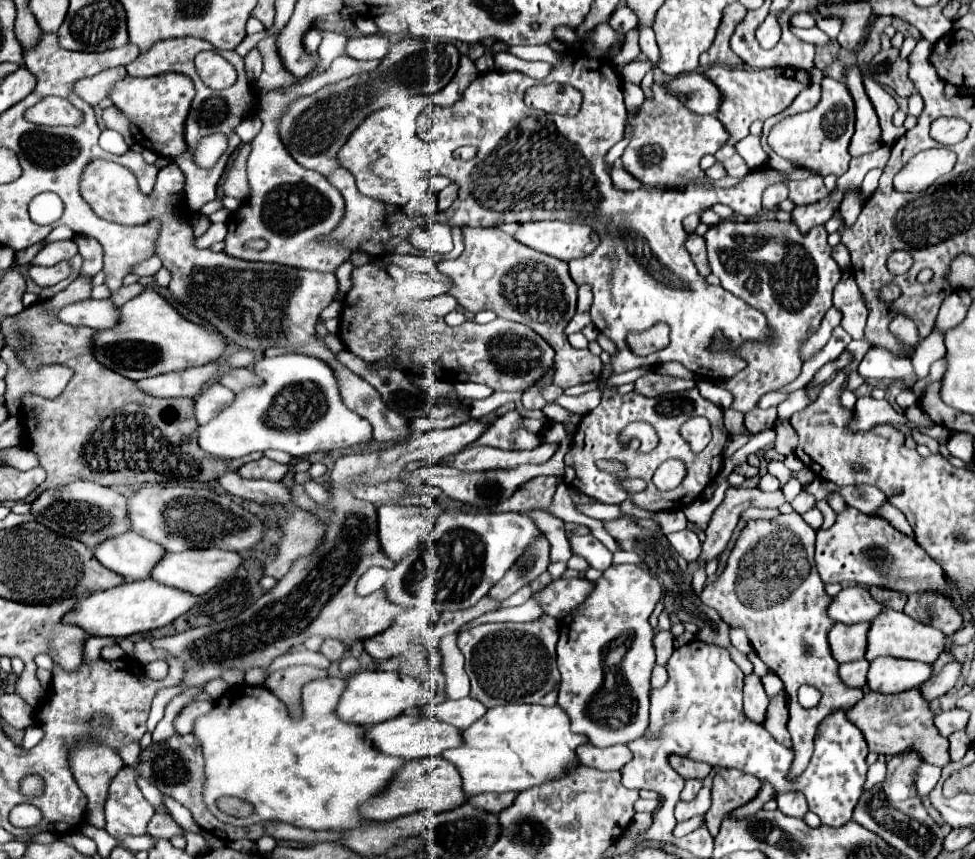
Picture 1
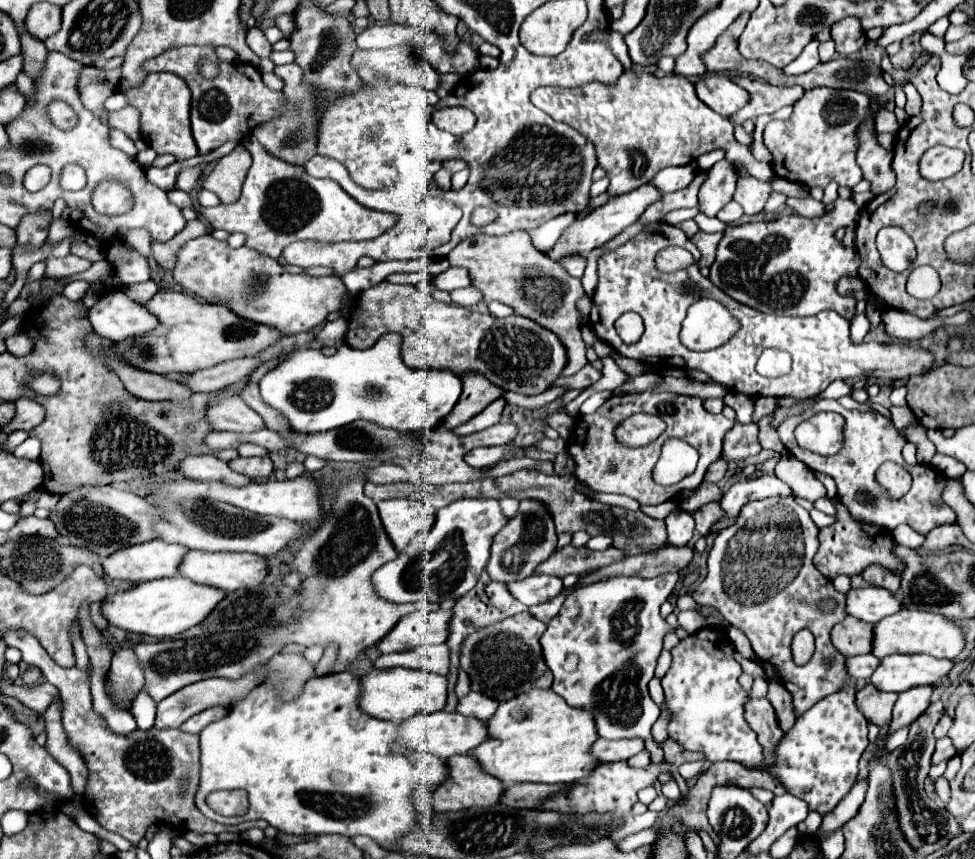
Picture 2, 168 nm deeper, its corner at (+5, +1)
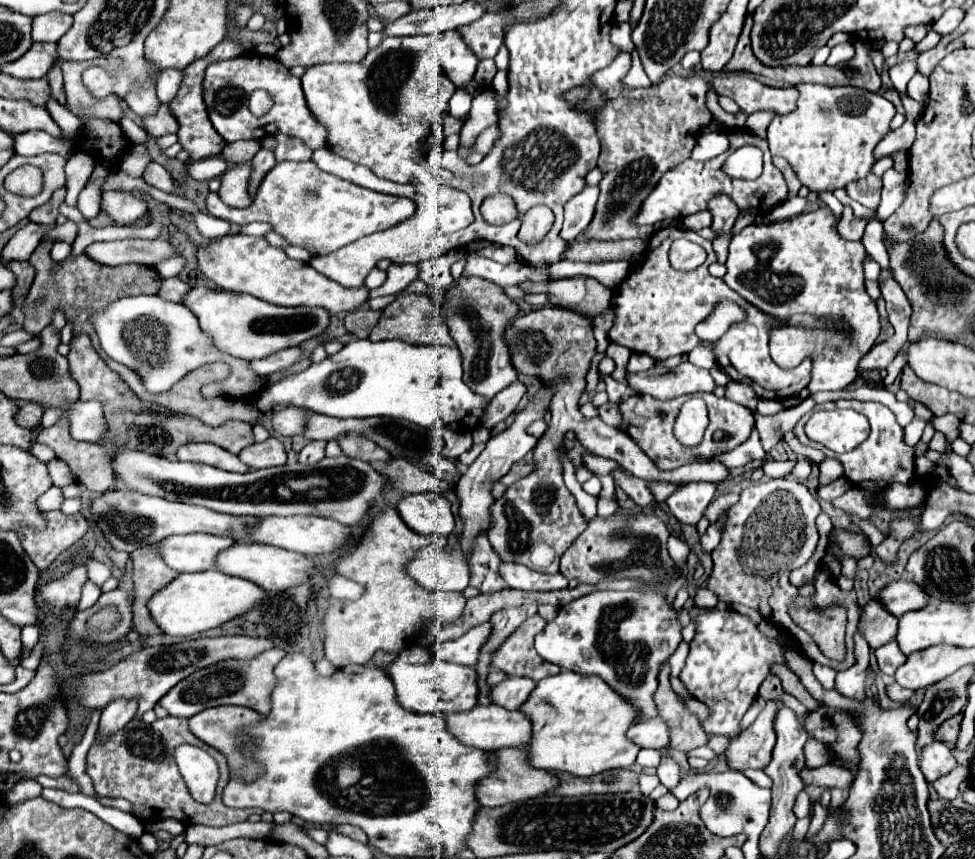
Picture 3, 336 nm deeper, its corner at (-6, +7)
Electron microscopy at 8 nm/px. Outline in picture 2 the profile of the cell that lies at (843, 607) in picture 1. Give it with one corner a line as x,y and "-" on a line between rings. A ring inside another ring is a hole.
866,586
848,592
848,604
846,604
848,614
870,624
878,624
882,618
902,608
904,604
900,596
892,594
882,586

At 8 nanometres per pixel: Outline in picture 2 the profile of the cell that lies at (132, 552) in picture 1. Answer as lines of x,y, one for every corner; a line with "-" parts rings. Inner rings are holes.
152,540
124,548
102,560
106,574
114,580
156,580
178,574
188,548
182,544
168,544
164,540

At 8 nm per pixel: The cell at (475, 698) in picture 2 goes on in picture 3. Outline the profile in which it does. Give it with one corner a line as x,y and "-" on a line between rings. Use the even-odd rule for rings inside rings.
507,678
491,688
489,698
497,706
505,706
507,710
517,710
535,688
535,682
529,678

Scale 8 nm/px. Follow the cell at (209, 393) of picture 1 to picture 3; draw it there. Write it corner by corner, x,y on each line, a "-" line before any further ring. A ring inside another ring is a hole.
297,408
295,410
279,410
279,412
271,412
271,424
273,430
281,436
295,436
303,430
305,424
305,414
301,414

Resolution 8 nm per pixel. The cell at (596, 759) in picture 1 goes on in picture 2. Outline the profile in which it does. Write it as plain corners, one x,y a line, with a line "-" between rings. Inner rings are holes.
598,738
596,744
592,746
592,754
602,762
628,760
630,756
634,756
634,754
638,754
642,750
644,750
644,740
642,738
630,738
630,740

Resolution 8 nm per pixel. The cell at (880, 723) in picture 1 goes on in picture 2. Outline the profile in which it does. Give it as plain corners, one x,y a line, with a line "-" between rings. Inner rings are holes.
868,684
862,690
858,690
856,704
870,722
874,722
876,726
888,726
896,698
898,694
882,692
882,690
876,690
872,684

